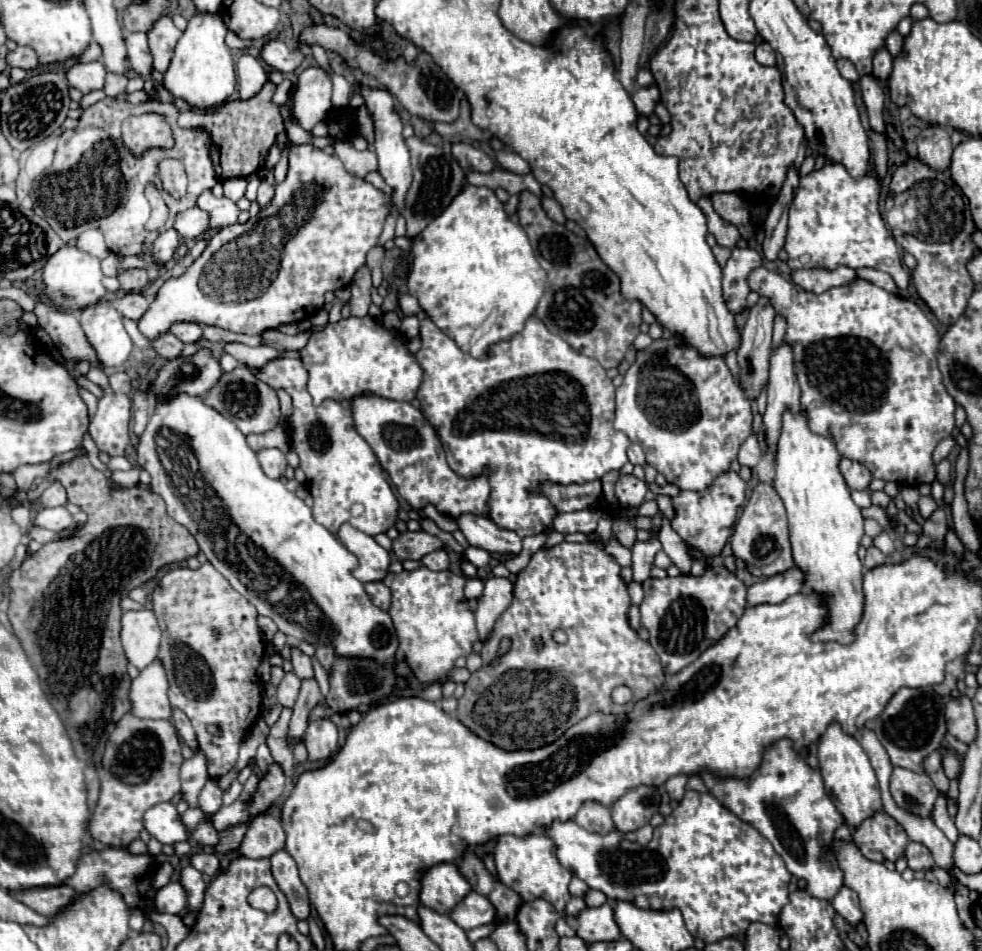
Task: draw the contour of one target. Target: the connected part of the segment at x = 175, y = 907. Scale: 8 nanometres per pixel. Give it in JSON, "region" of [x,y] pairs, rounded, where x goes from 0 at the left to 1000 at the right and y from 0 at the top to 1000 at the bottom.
{"region":[[[182,926],[170,928],[166,935],[162,935],[162,939],[158,943],[158,952],[160,952],[160,958],[164,958],[164,960],[182,960],[182,958],[186,958],[188,952],[190,952],[188,933],[184,933]]]}

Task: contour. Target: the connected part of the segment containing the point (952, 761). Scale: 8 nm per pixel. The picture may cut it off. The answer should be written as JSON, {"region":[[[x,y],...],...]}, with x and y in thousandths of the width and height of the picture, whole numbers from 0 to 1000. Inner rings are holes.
{"region":[[[964,788],[964,790],[962,790],[962,794],[960,794],[960,807],[962,807],[962,813],[964,813],[964,817],[966,817],[966,819],[977,817],[979,802],[977,802],[975,794],[973,794],[968,788]]]}

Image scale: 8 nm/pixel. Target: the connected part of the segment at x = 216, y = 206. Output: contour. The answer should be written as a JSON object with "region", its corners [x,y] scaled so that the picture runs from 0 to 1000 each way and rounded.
{"region":[[[209,201],[209,203],[201,209],[201,216],[215,226],[215,239],[217,239],[217,241],[225,241],[225,239],[229,239],[229,237],[241,234],[241,226],[245,224],[245,220],[243,220],[237,211],[233,211],[231,207],[219,209],[219,207],[215,205],[215,201]]]}

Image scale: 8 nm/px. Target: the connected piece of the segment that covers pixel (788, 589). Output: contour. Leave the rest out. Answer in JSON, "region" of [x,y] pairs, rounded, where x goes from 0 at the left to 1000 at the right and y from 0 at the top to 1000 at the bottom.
{"region":[[[808,596],[795,605],[787,605],[777,609],[761,619],[761,638],[777,636],[777,634],[795,634],[805,626],[816,624],[818,619],[818,603]]]}

